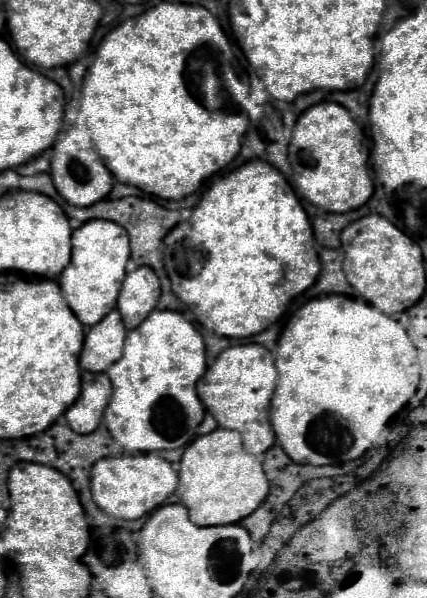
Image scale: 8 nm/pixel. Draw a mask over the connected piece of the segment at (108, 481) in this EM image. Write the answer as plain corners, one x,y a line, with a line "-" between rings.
121,454
121,456
105,456
97,460
91,470
91,492
93,502
105,510
109,516
133,520
151,512
155,506
167,500
177,488
177,472
171,462
155,456
155,454

